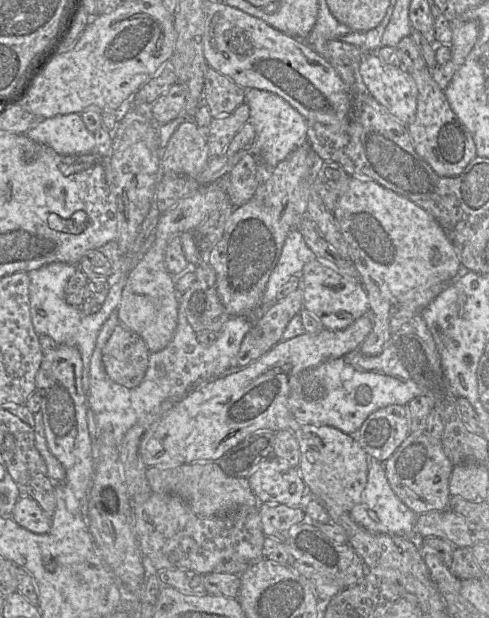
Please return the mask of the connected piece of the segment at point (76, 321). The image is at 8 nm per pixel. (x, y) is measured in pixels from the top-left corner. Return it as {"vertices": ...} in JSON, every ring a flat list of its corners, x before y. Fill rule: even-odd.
{"vertices":[[54,262,28,272,30,275,30,313,33,327,39,335,50,336,59,345,72,346,79,350,83,368,87,374,88,363,94,352,100,330,110,314,117,309,126,278,121,277,111,285,106,300,98,312,85,315,77,307,68,304,65,299,66,284,78,267,78,264]]}

